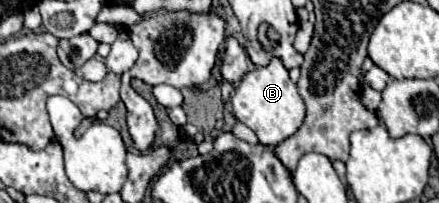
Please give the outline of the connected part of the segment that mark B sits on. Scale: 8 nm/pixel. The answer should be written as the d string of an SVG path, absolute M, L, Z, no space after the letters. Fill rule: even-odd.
M273 58L269 66L247 72L237 84L231 102L235 118L247 124L257 134L261 144L269 146L277 146L289 136L293 136L301 128L305 118L305 102L299 96L297 86L291 82L287 68L277 58Z

